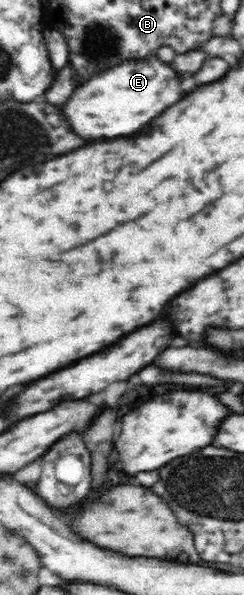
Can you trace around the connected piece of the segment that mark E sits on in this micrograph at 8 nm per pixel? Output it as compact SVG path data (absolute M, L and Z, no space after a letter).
M157 55L146 56L123 61L88 79L64 105L64 113L78 135L86 139L112 139L142 129L184 95L186 91L182 89L176 67L172 69L172 65L160 61Z

